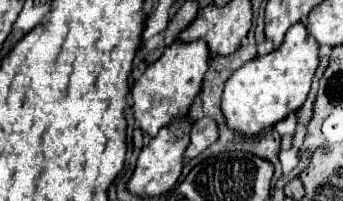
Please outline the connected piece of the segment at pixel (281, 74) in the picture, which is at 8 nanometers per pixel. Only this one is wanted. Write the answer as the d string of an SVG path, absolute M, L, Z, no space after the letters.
M295 23L279 49L255 57L239 67L225 83L221 107L227 125L245 135L257 135L261 129L275 125L289 113L295 113L311 89L311 79L319 65L319 43L307 33L305 23Z

